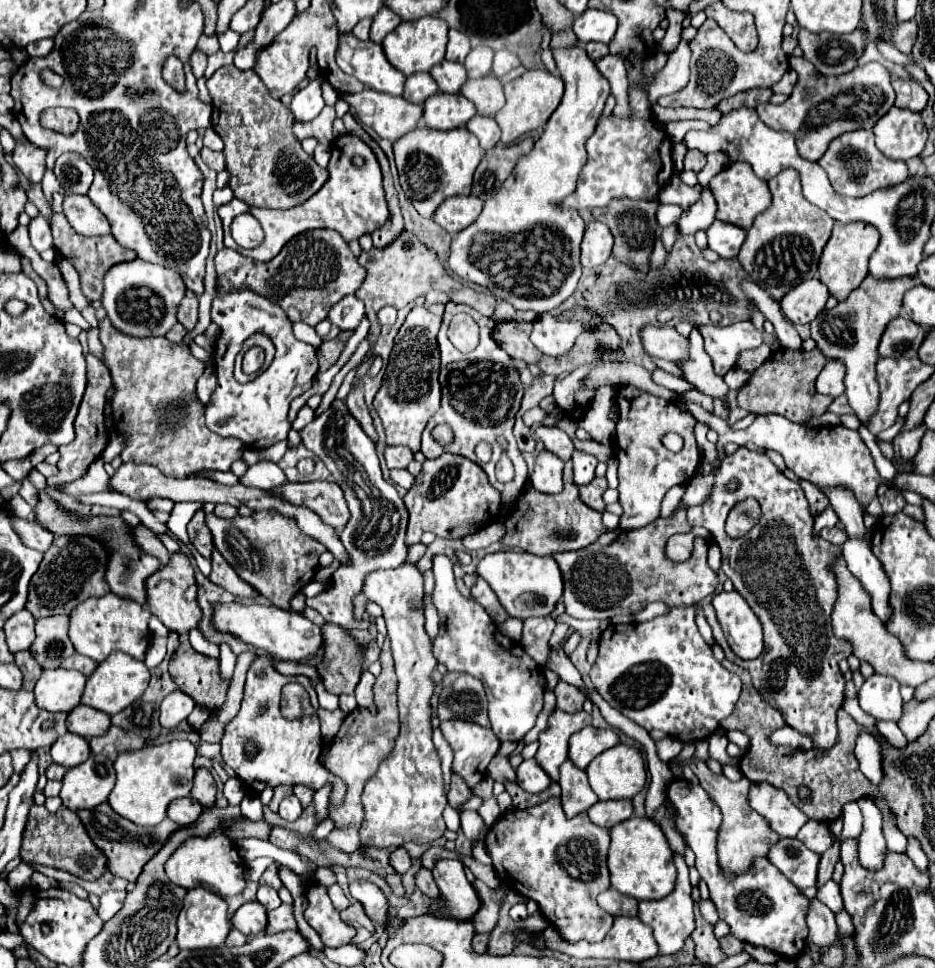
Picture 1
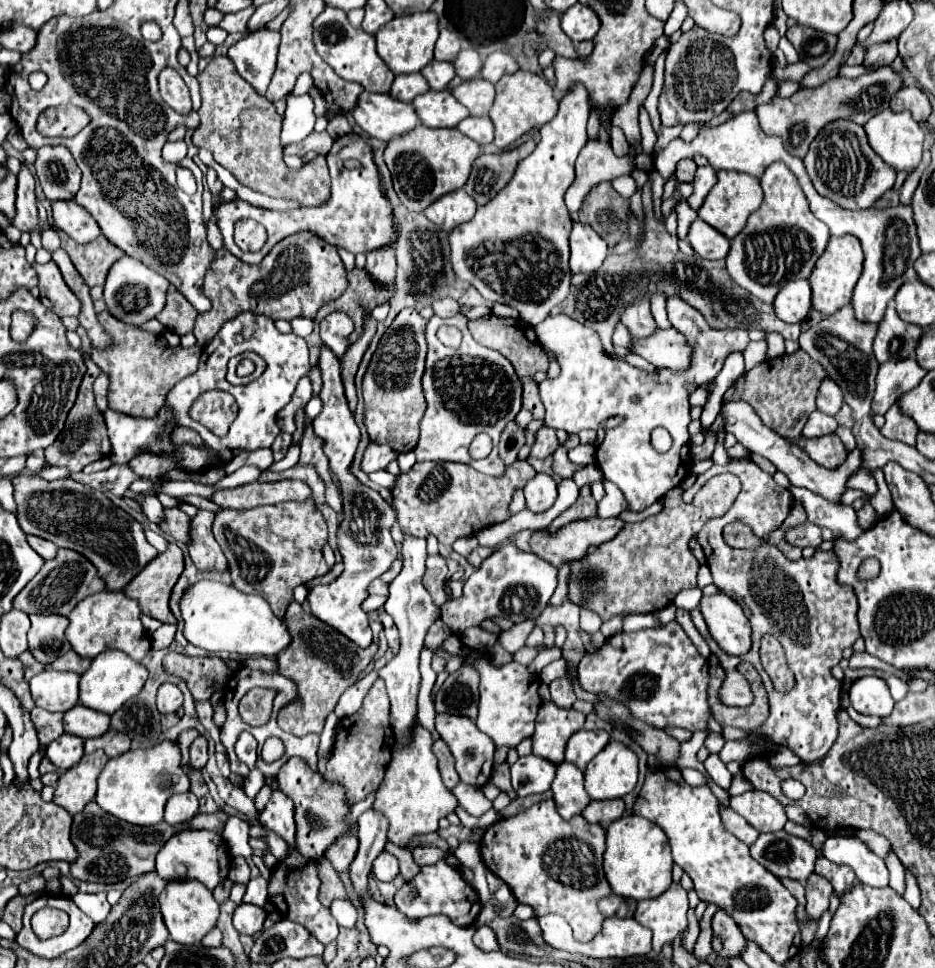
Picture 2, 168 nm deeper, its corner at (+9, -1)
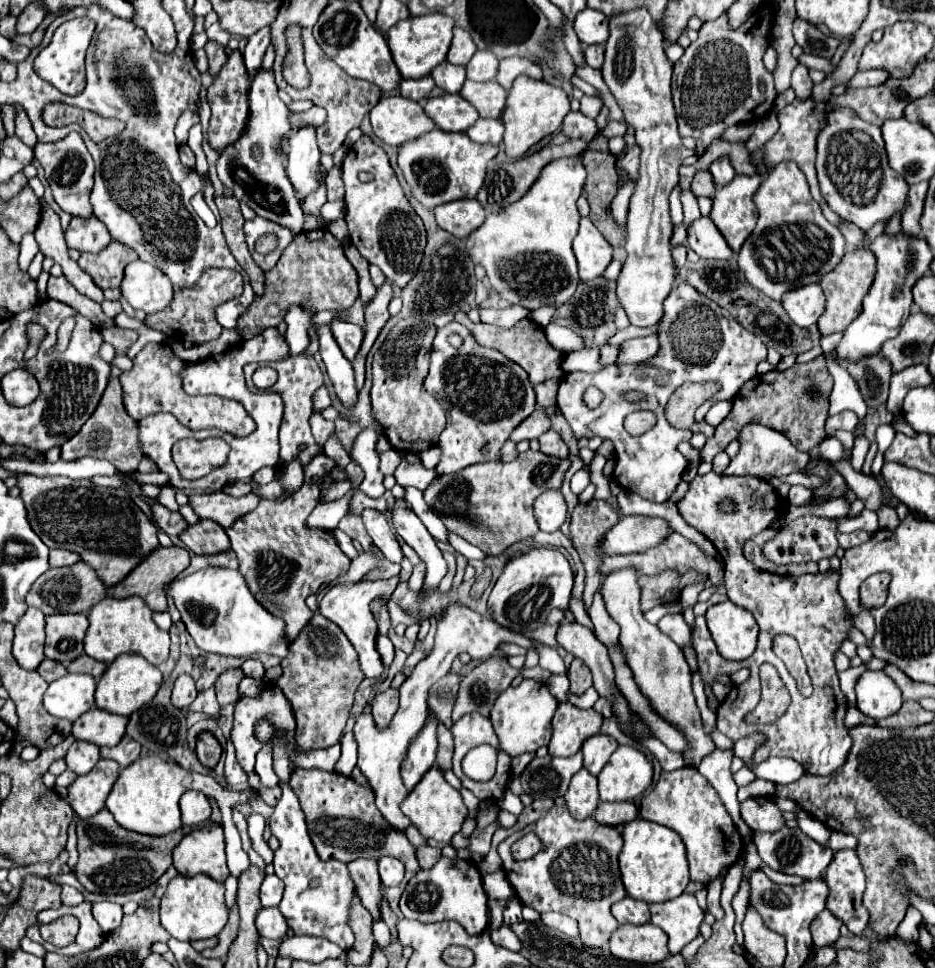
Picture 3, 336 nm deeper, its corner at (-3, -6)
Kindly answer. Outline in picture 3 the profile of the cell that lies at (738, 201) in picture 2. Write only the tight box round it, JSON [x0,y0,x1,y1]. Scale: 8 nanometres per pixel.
[711,174,763,252]

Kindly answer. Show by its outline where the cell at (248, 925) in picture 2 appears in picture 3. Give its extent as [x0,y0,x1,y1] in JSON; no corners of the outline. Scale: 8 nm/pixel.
[255,908,289,940]

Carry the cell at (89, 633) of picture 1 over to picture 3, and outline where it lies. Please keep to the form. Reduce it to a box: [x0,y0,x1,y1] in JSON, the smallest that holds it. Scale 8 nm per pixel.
[85,596,169,666]

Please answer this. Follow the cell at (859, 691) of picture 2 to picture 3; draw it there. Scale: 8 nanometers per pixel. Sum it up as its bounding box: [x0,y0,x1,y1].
[855,670,903,720]

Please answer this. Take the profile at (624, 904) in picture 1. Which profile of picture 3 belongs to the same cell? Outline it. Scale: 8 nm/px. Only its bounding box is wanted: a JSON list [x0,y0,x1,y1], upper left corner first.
[611,898,649,924]

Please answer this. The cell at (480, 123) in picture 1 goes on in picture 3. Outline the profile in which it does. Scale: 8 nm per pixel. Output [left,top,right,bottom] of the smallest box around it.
[467,116,503,144]

